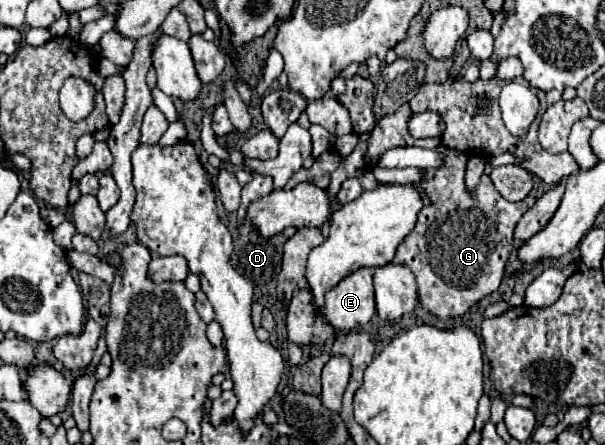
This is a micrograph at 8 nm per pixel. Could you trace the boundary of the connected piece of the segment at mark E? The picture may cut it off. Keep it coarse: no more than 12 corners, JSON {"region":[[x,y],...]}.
{"region":[[359,268],[325,294],[335,330],[375,314],[373,268]]}

